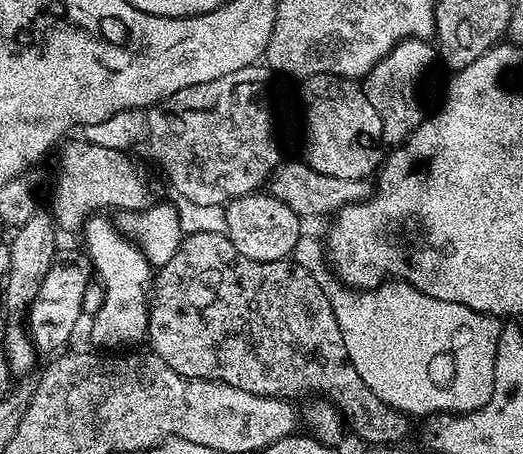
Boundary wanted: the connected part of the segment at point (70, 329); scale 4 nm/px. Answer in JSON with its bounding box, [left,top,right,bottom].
[26,255,94,354]

